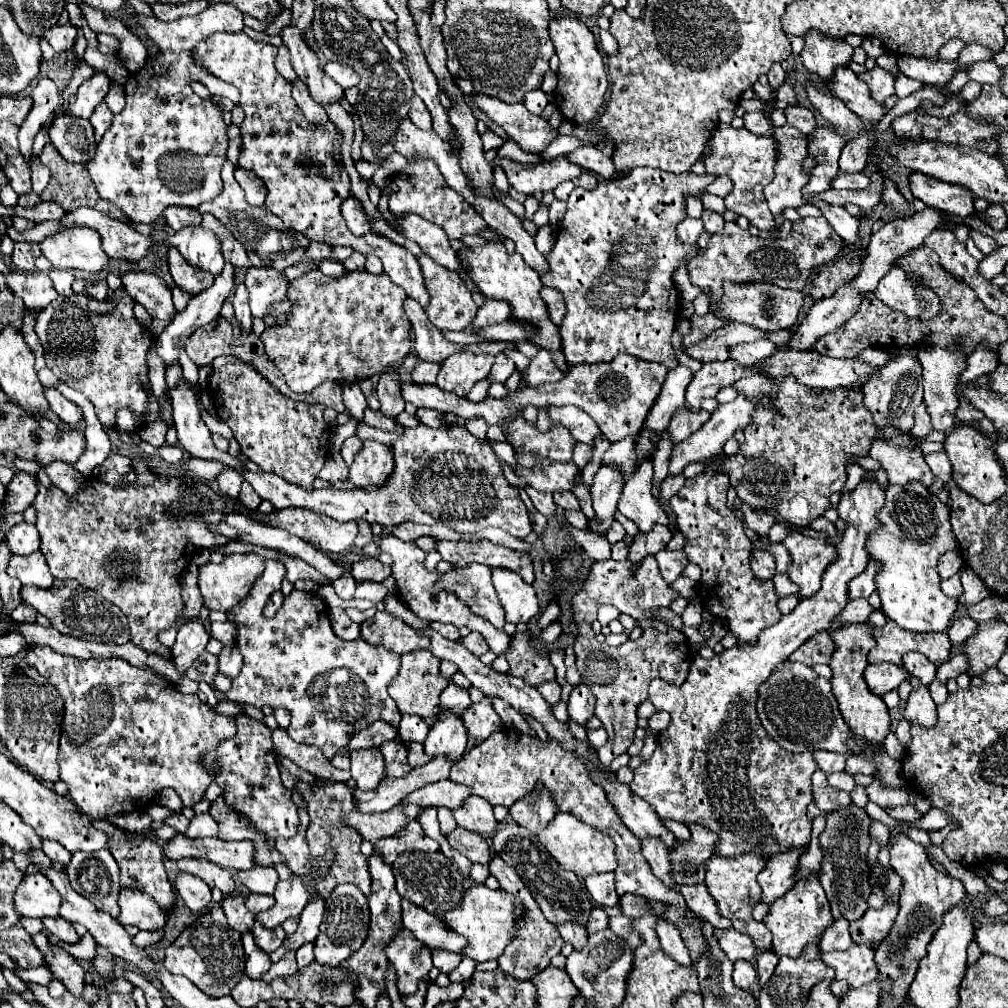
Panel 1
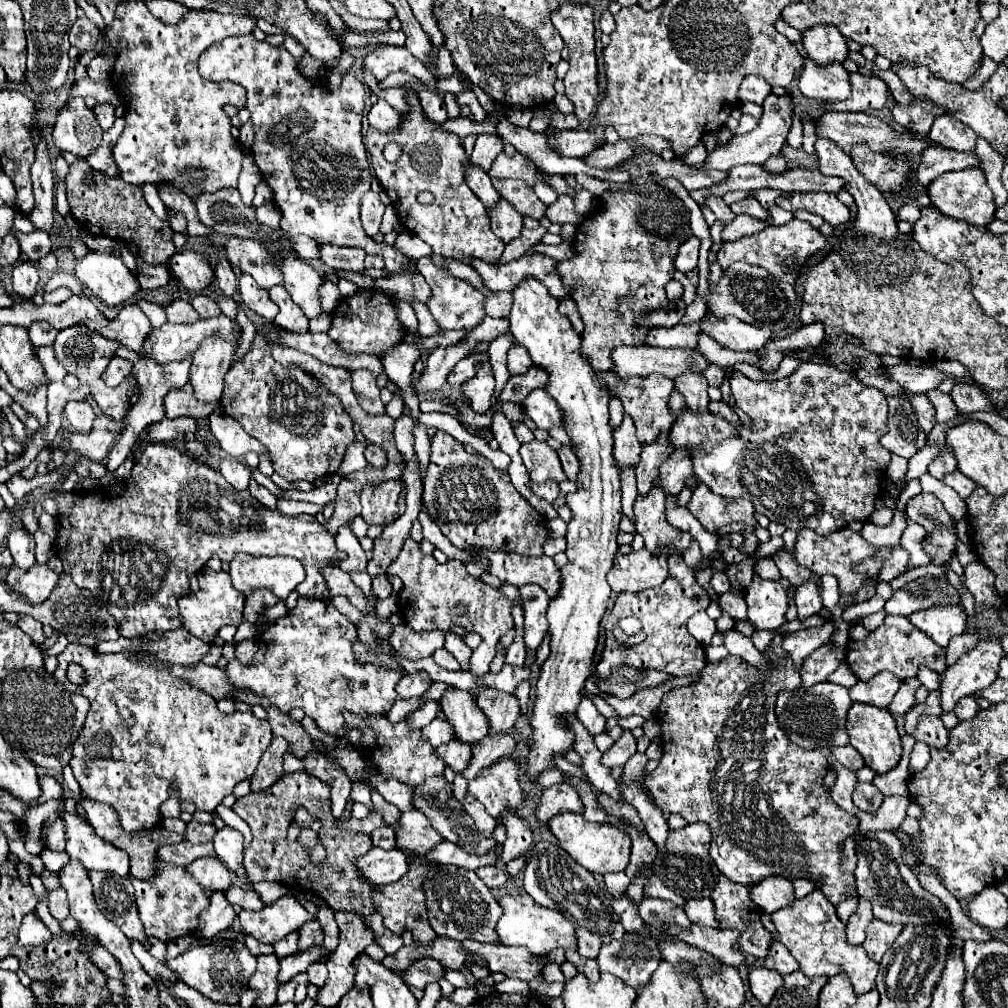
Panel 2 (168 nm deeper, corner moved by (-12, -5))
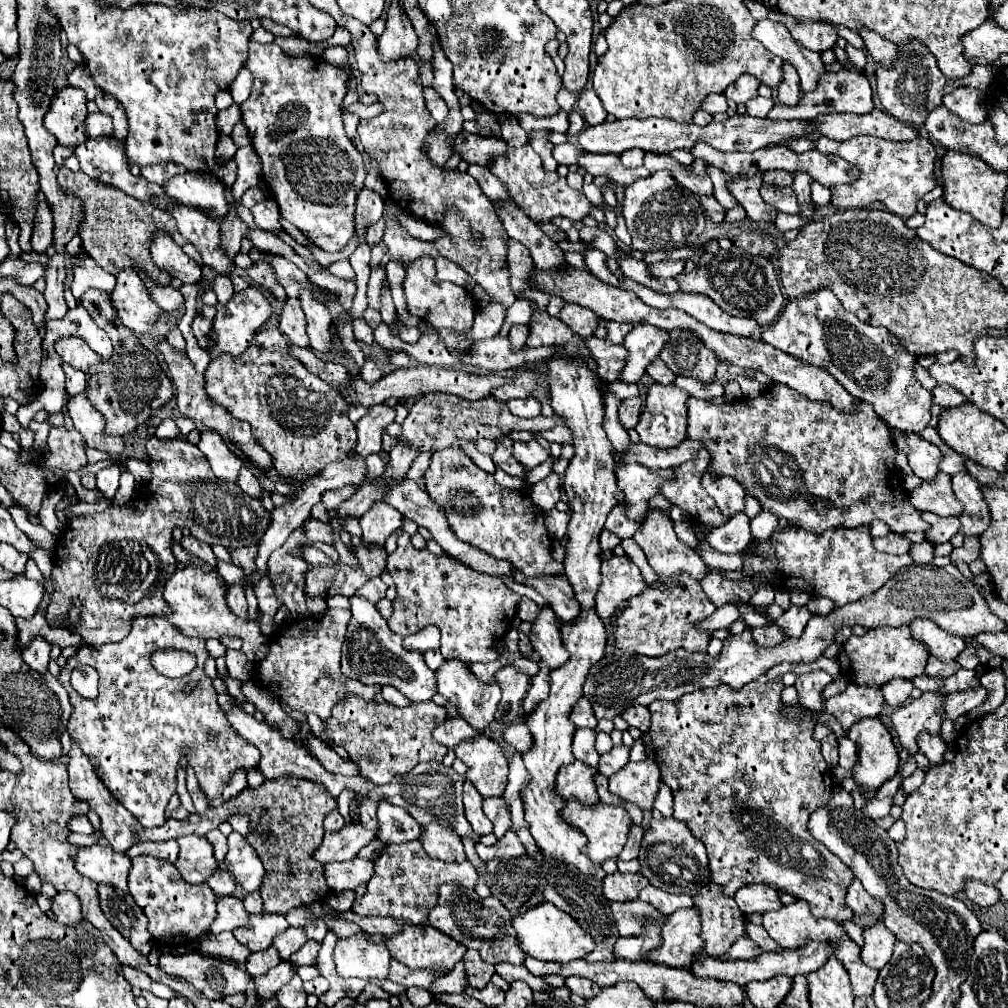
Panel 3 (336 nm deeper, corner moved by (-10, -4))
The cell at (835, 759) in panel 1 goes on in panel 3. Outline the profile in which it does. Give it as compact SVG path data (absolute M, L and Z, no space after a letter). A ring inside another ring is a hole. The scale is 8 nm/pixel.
M842 736L838 740L838 750L840 750L840 762L838 766L846 768L846 770L852 770L854 764L856 764L856 744L852 740L848 740L846 736Z

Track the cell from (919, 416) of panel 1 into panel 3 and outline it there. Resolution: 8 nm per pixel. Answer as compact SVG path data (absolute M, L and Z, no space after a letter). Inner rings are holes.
M820 288L802 298L788 298L782 314L760 336L766 344L830 372L852 396L870 402L890 428L920 432L930 422L932 394L914 374L916 356L902 350L902 342L886 328L870 326L846 312L836 294Z

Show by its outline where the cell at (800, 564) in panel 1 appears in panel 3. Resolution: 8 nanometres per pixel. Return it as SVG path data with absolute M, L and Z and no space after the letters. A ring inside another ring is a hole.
M790 606L790 610L786 610L774 624L790 638L798 638L802 636L804 628L806 628L806 622L810 620L810 610L806 606Z

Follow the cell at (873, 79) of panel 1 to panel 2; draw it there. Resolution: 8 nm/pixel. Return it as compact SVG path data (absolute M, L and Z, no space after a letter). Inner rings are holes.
M850 75L852 95L840 103L826 103L826 111L872 111L884 109L890 99L890 87L876 75Z

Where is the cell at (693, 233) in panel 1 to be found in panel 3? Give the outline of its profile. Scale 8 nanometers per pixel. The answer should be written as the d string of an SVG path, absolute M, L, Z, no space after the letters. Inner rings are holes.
M678 260L678 262L654 262L648 266L648 272L654 276L654 278L676 278L684 268L684 262Z

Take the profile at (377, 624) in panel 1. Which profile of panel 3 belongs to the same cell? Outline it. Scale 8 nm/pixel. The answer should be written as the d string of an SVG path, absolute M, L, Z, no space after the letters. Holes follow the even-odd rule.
M426 626L418 634L406 636L404 646L410 648L410 650L418 650L418 652L438 650L438 646L440 646L440 630L436 626Z

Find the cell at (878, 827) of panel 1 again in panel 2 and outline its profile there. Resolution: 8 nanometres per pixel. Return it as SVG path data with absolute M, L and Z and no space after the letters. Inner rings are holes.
M858 783L852 793L852 801L860 807L860 811L876 811L882 805L882 799L882 791L872 783Z

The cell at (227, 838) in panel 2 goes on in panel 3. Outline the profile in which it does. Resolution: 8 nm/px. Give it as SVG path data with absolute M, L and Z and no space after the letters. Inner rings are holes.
M232 832L228 836L228 848L230 850L226 854L224 864L230 870L230 874L234 876L234 880L246 892L260 892L264 876L266 876L266 870L264 870L262 860L258 858L256 850L238 832Z

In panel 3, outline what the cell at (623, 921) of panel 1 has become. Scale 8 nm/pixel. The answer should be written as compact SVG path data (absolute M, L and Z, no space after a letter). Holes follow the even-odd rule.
M746 936L738 938L738 940L732 944L732 948L728 950L728 958L730 958L730 960L754 960L754 958L758 958L760 954L762 954L760 946L758 946L756 942L752 942L750 938L746 938Z

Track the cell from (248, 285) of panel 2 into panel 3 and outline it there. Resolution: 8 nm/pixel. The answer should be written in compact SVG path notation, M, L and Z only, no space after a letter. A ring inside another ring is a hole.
M256 262L250 270L246 270L246 278L250 280L250 284L266 288L268 292L272 292L278 300L286 298L286 292L282 290L280 282L276 282L274 278L274 270L270 270L268 262Z

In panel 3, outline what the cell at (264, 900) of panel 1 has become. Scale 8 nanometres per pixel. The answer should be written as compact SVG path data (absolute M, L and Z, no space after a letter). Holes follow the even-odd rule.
M218 868L214 870L214 874L210 874L210 878L206 880L206 884L218 894L218 896L230 896L236 892L236 884L232 880L232 876L228 874L228 870Z

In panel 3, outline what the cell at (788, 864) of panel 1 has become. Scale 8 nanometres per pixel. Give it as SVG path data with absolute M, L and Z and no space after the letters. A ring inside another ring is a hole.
M762 884L744 886L742 890L738 890L734 894L734 900L736 900L736 904L744 916L750 916L754 912L764 914L768 910L778 910L782 906L778 892L774 888L762 886Z

